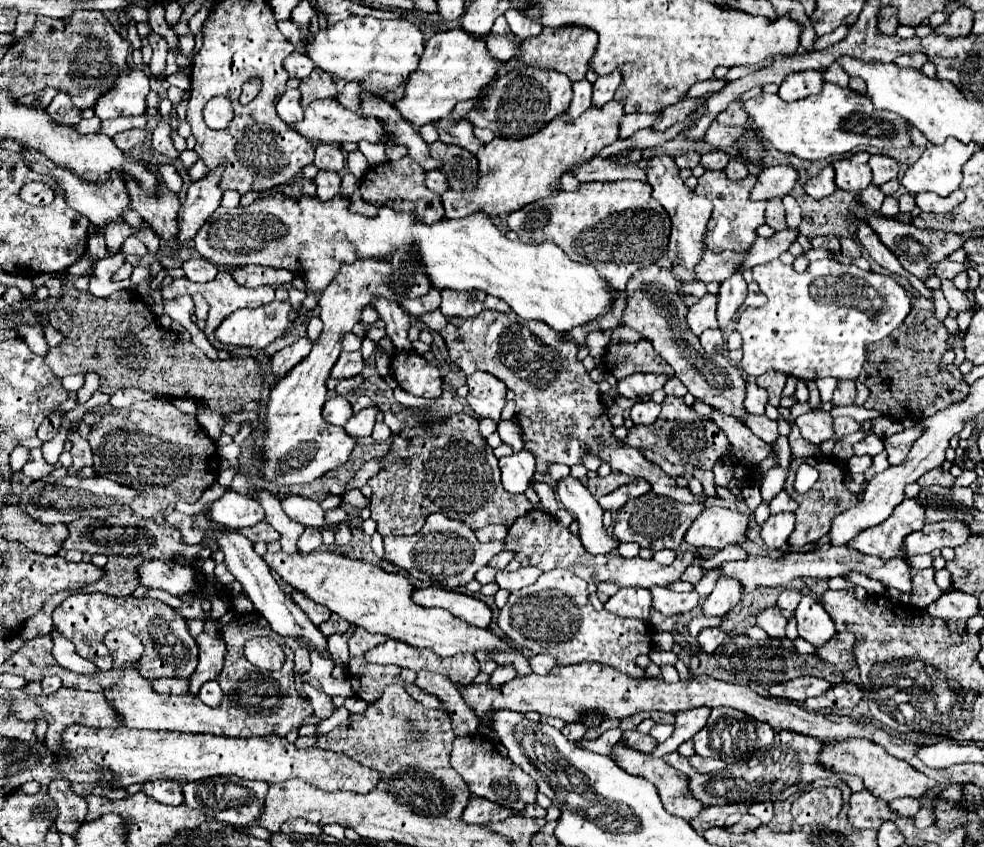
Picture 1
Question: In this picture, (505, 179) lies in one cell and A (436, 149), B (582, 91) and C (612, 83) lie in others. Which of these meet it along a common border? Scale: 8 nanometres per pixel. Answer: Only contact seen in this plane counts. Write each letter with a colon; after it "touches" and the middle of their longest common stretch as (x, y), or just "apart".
A: touches (477, 179)
B: touches (579, 115)
C: touches (601, 105)

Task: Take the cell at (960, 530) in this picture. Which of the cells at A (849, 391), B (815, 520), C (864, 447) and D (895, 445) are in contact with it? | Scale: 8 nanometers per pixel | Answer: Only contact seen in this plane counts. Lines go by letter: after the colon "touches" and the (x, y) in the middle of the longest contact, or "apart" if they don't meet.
A: apart
B: apart
C: apart
D: apart

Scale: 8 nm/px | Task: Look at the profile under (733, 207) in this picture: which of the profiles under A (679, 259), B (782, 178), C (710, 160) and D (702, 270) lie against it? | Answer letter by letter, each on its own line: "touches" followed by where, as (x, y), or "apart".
A: touches (709, 217)
B: touches (751, 192)
C: touches (715, 169)
D: touches (723, 251)

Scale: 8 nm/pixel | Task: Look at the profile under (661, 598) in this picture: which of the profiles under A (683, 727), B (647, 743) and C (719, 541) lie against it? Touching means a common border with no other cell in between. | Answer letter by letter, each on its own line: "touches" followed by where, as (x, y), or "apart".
A: apart
B: apart
C: apart

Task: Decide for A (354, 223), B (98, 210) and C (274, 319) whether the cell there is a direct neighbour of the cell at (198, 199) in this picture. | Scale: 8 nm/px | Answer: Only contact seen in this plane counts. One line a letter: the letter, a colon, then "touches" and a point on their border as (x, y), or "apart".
A: touches (203, 222)
B: apart
C: apart

